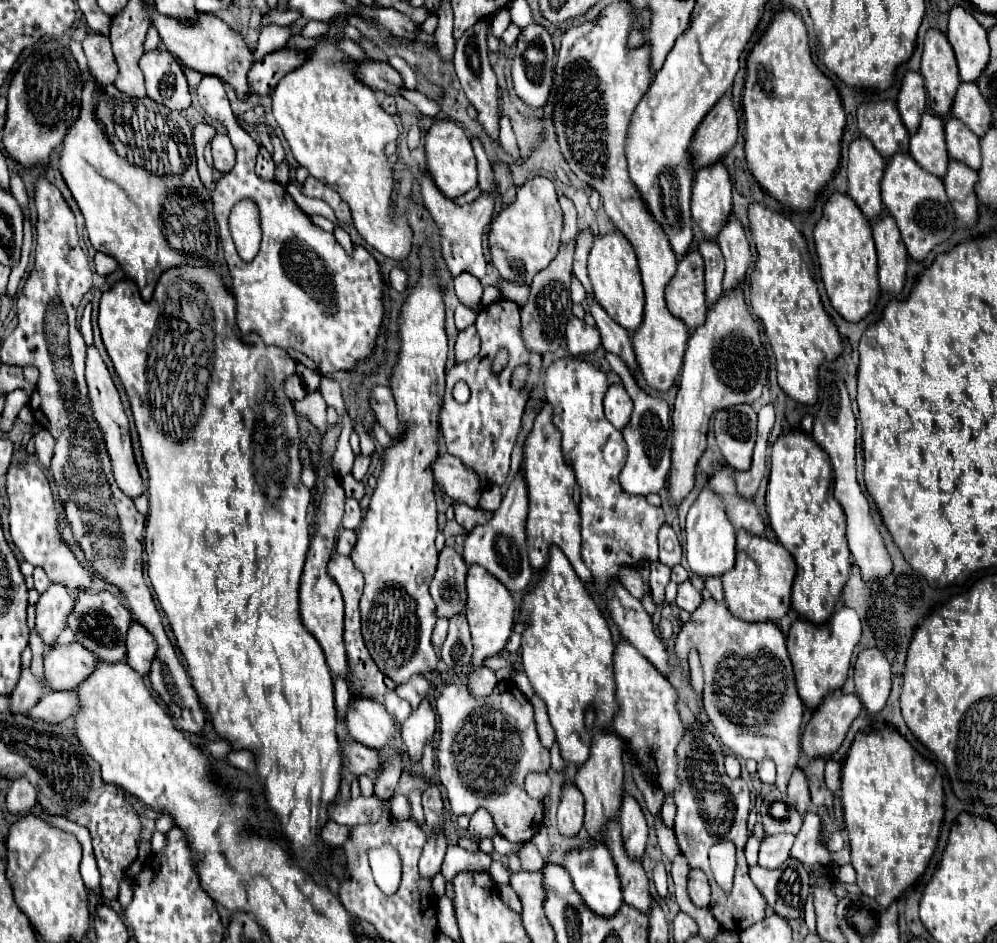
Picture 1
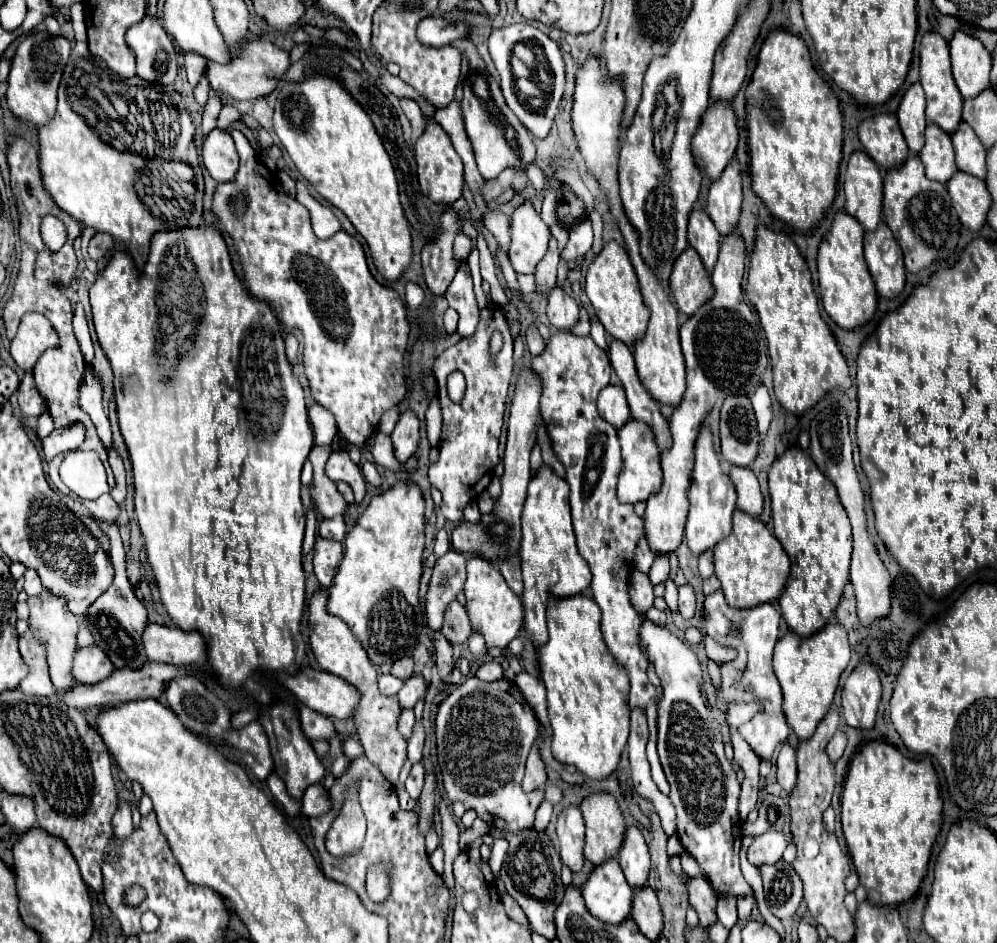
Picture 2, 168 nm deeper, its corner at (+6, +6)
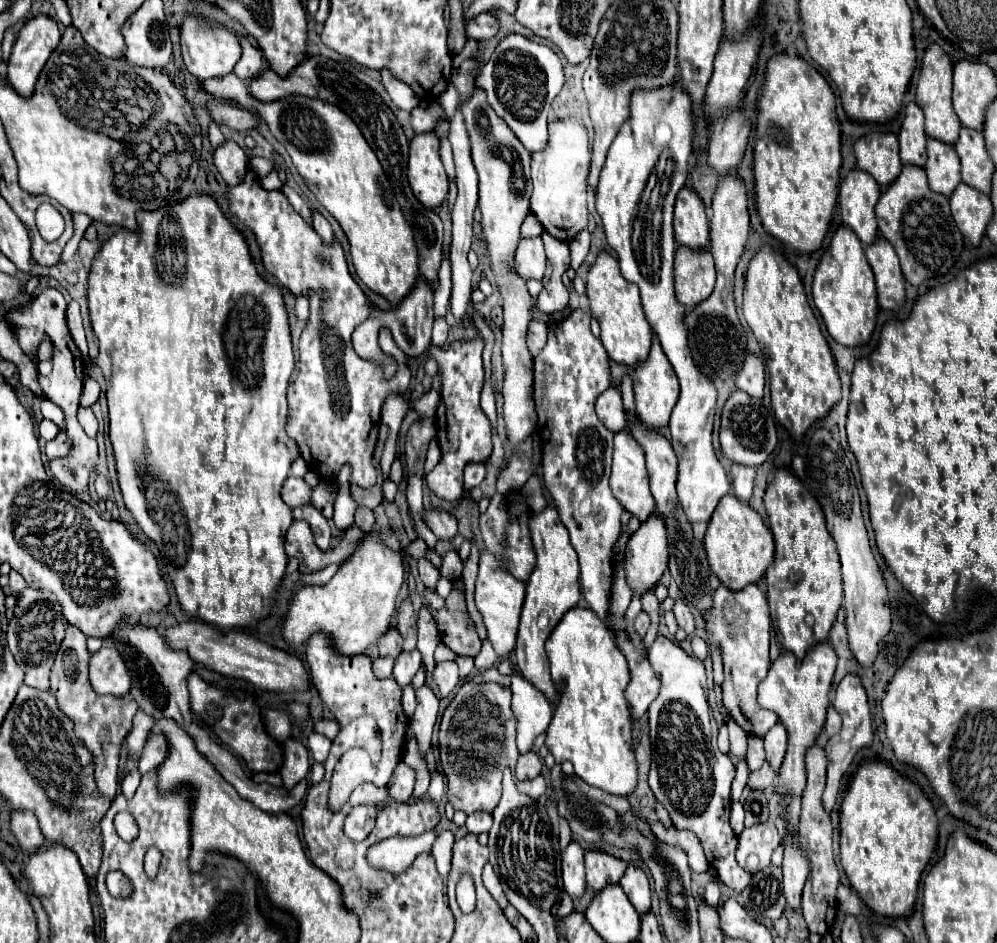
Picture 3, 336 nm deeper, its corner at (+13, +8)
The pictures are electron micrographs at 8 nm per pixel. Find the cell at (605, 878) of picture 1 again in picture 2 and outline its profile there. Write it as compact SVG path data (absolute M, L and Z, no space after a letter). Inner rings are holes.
M618 860L596 866L582 888L586 908L606 924L620 924L630 918L634 890L628 886Z

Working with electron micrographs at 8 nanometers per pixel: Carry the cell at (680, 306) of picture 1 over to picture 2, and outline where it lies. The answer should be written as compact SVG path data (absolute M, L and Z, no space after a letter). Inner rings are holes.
M688 246L676 260L670 276L670 290L678 310L686 316L692 316L712 298L712 278L694 248Z

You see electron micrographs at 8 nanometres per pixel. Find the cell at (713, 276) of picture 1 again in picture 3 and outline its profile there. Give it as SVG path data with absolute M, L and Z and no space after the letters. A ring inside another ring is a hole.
M683 188L677 196L675 240L693 250L703 250L709 246L709 222L705 216L705 206L689 188Z

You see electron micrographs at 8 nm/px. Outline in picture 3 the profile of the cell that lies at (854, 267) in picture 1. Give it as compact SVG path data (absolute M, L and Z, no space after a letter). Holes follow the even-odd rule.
M847 226L837 228L827 254L817 264L817 270L813 274L813 302L821 312L823 322L835 342L843 346L869 342L877 316L875 280L869 262L865 260L861 240Z

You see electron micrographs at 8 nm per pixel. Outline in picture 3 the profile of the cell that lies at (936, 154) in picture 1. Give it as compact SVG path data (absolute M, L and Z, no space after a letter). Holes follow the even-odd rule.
M927 138L925 172L927 172L929 188L933 188L933 192L951 196L953 188L961 182L957 152L953 152L953 148L941 140Z

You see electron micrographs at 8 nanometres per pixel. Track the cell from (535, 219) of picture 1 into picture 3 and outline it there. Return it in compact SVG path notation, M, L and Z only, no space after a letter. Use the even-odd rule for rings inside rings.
M539 236L519 240L519 246L515 250L515 270L523 280L541 280L545 274L545 262L547 258L543 250L543 240Z

